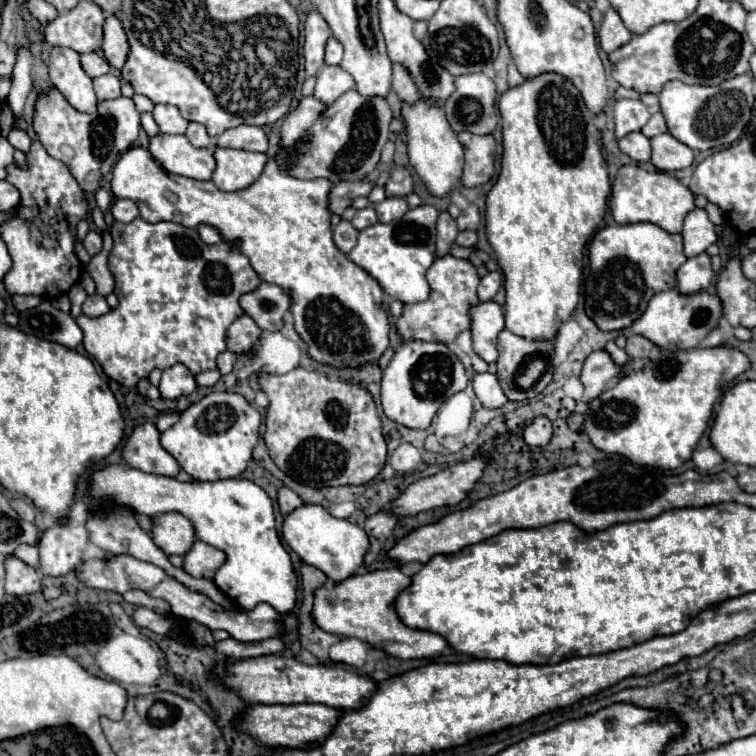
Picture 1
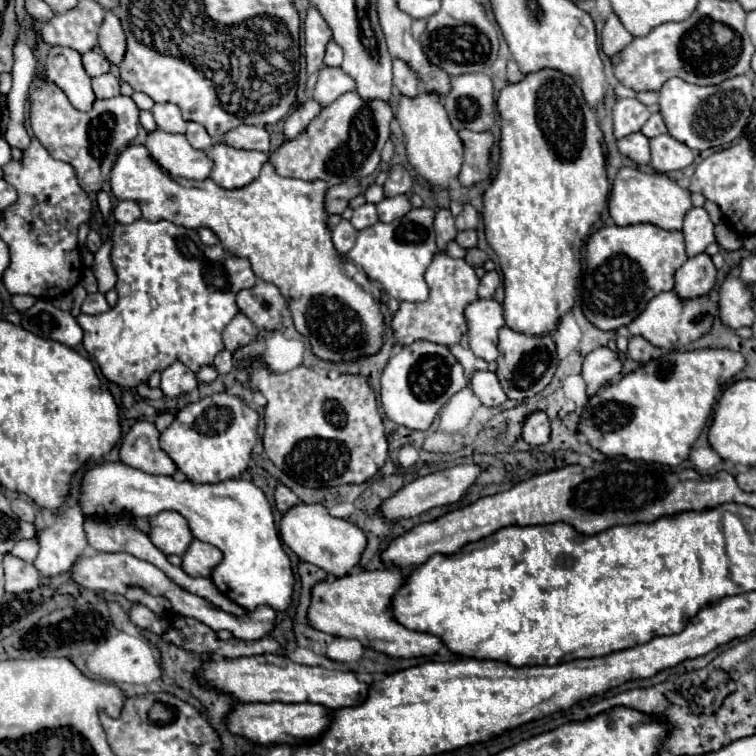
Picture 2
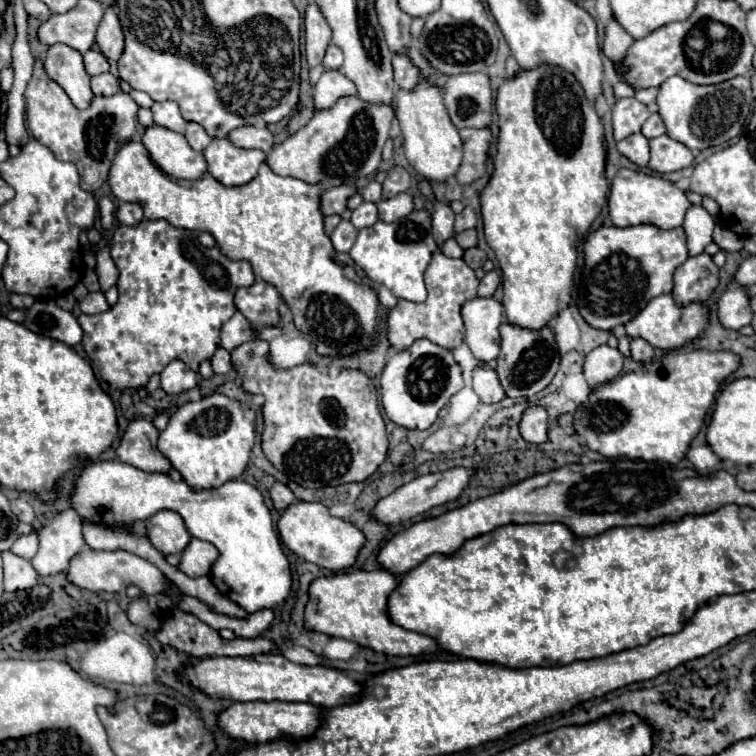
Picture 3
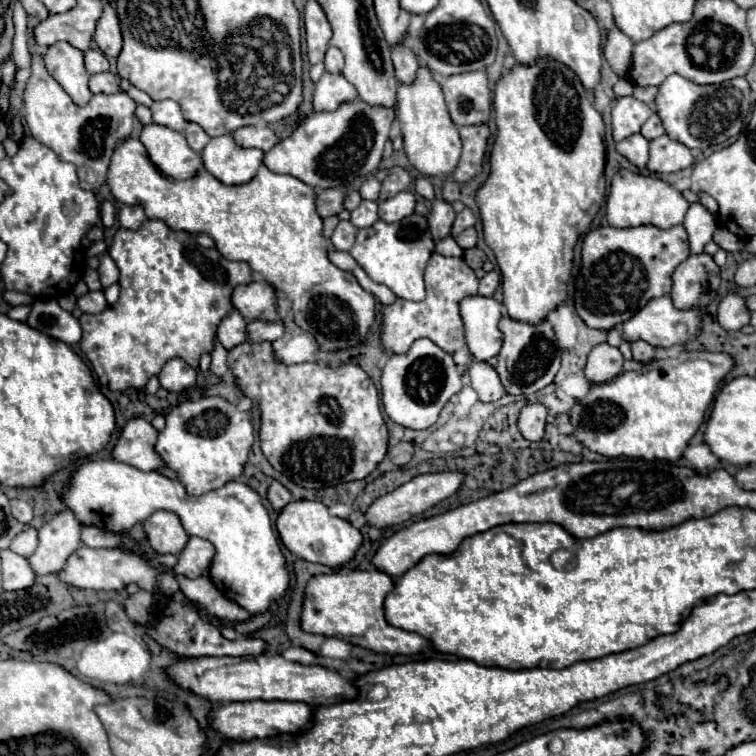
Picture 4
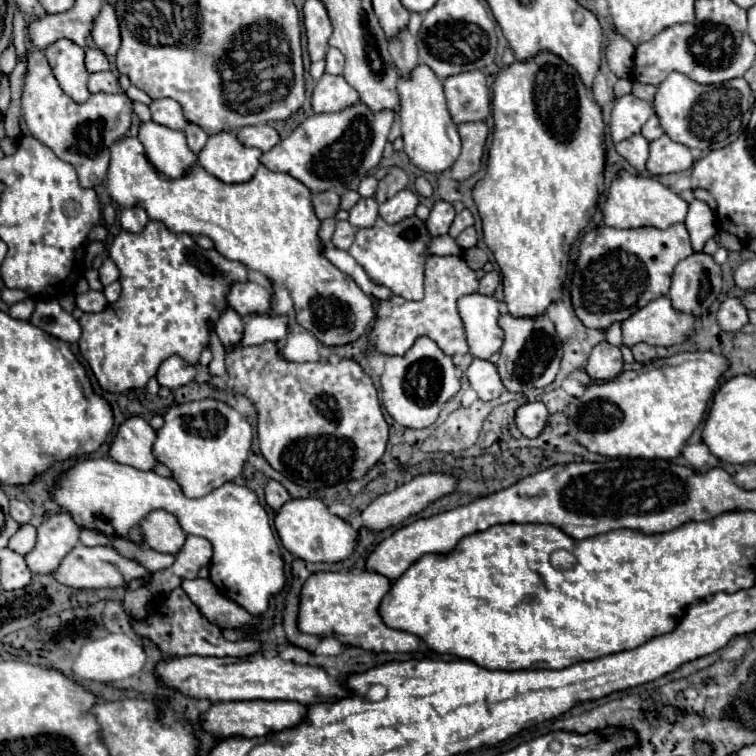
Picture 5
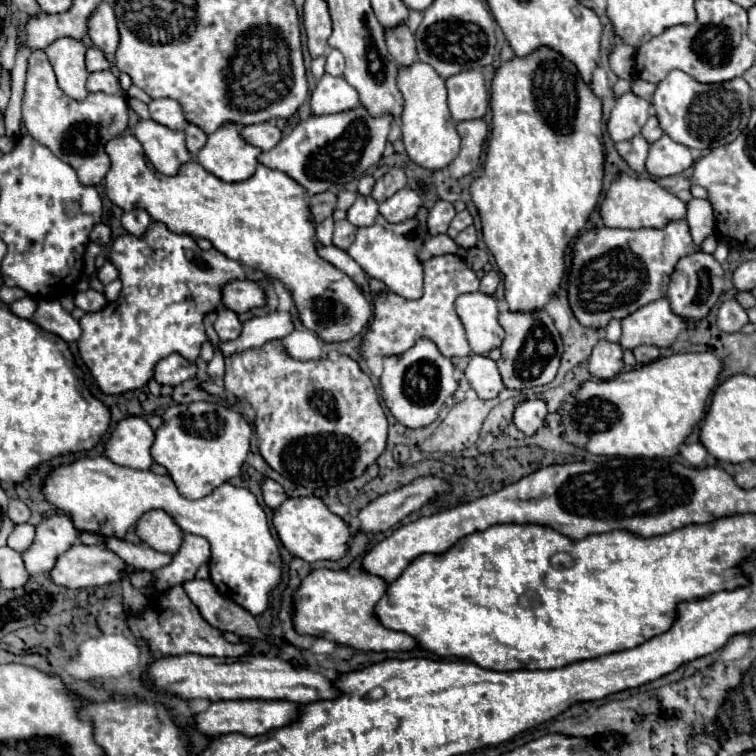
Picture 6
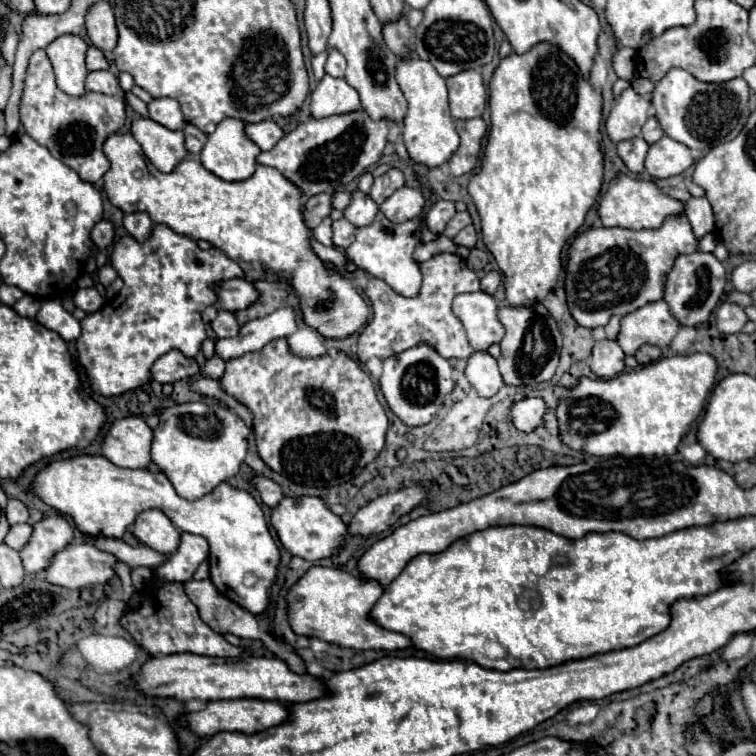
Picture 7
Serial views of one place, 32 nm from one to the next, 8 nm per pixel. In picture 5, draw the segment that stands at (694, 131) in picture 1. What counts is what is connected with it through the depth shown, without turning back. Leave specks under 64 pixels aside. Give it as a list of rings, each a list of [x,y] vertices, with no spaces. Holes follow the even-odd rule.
[[[672,72],[658,86],[654,96],[654,110],[660,118],[660,126],[674,140],[688,148],[706,150],[714,142],[726,140],[730,134],[740,130],[744,112],[750,110],[752,90],[744,78],[728,80],[724,84],[696,84],[682,72]]]

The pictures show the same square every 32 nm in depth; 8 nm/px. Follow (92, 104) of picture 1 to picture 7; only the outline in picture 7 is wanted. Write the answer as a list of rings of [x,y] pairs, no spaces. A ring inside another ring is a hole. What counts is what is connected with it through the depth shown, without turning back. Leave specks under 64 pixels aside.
[[[64,34],[46,48],[46,54],[54,66],[56,84],[70,96],[82,96],[86,92],[84,90],[84,78],[88,74],[84,64],[86,50],[88,50],[86,40],[76,34]]]

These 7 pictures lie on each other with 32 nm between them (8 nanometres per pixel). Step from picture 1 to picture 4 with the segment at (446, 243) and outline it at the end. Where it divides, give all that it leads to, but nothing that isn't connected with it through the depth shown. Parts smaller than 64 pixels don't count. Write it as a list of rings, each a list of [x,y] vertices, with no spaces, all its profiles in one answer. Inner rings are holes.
[[[434,200],[432,204],[432,212],[428,216],[428,226],[430,226],[430,232],[432,232],[432,238],[438,240],[438,238],[446,238],[450,234],[450,228],[452,228],[452,222],[454,222],[454,208],[450,202],[444,202],[444,200]]]

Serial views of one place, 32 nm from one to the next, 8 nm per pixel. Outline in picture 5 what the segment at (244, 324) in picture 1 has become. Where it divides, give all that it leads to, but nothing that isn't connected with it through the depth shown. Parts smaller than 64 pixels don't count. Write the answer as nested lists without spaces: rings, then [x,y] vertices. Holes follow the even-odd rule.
[[[232,308],[224,310],[216,320],[216,334],[220,336],[220,342],[224,346],[236,344],[242,338],[242,332],[244,332],[244,320]]]

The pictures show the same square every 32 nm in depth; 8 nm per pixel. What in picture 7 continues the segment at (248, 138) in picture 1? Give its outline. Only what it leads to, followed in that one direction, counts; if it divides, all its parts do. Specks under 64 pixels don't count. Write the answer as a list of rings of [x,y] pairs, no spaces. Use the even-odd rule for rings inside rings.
[[[262,120],[260,124],[248,124],[246,134],[260,150],[270,150],[284,136],[284,130],[274,120]]]

